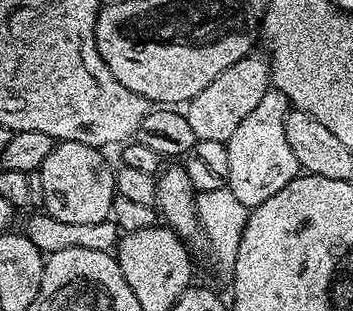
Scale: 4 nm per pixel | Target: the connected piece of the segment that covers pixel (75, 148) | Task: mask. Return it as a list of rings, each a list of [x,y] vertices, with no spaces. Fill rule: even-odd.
[[[58,141],[52,155],[44,159],[42,168],[38,170],[40,183],[44,187],[44,203],[41,208],[52,219],[60,219],[60,223],[100,223],[111,220],[110,208],[116,196],[114,192],[114,169],[106,162],[101,148],[76,143],[75,141]]]

